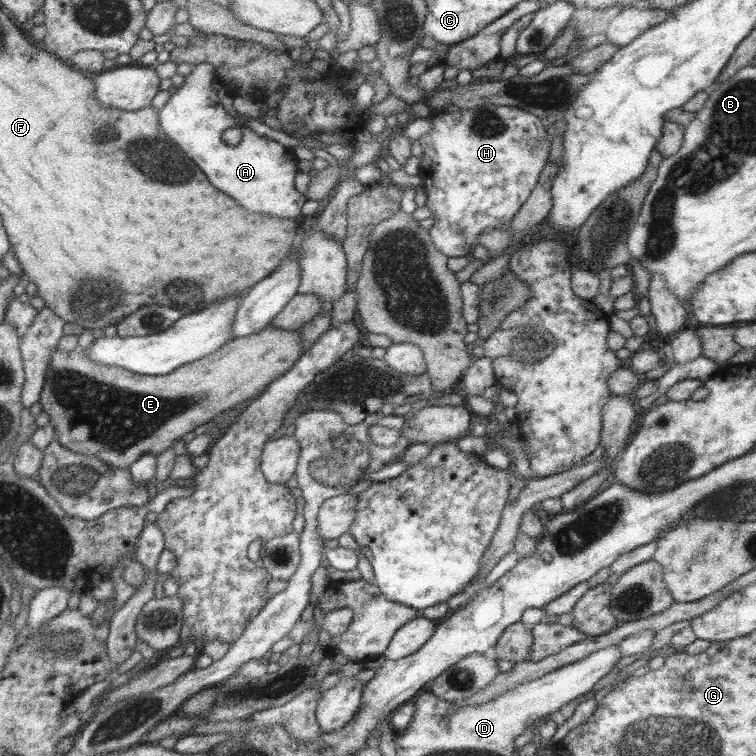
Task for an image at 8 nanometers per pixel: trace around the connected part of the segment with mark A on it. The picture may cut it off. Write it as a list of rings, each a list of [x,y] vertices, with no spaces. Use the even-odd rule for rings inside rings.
[[[211,64],[194,65],[177,91],[157,110],[161,132],[197,164],[211,186],[231,196],[239,206],[245,206],[247,212],[300,220],[299,210],[307,198],[294,188],[293,179],[299,171],[293,151],[255,134],[237,118],[229,116],[217,99],[216,90],[211,88],[214,75]],[[228,128],[241,130],[241,141],[237,146],[229,147],[221,142],[221,134]]]

